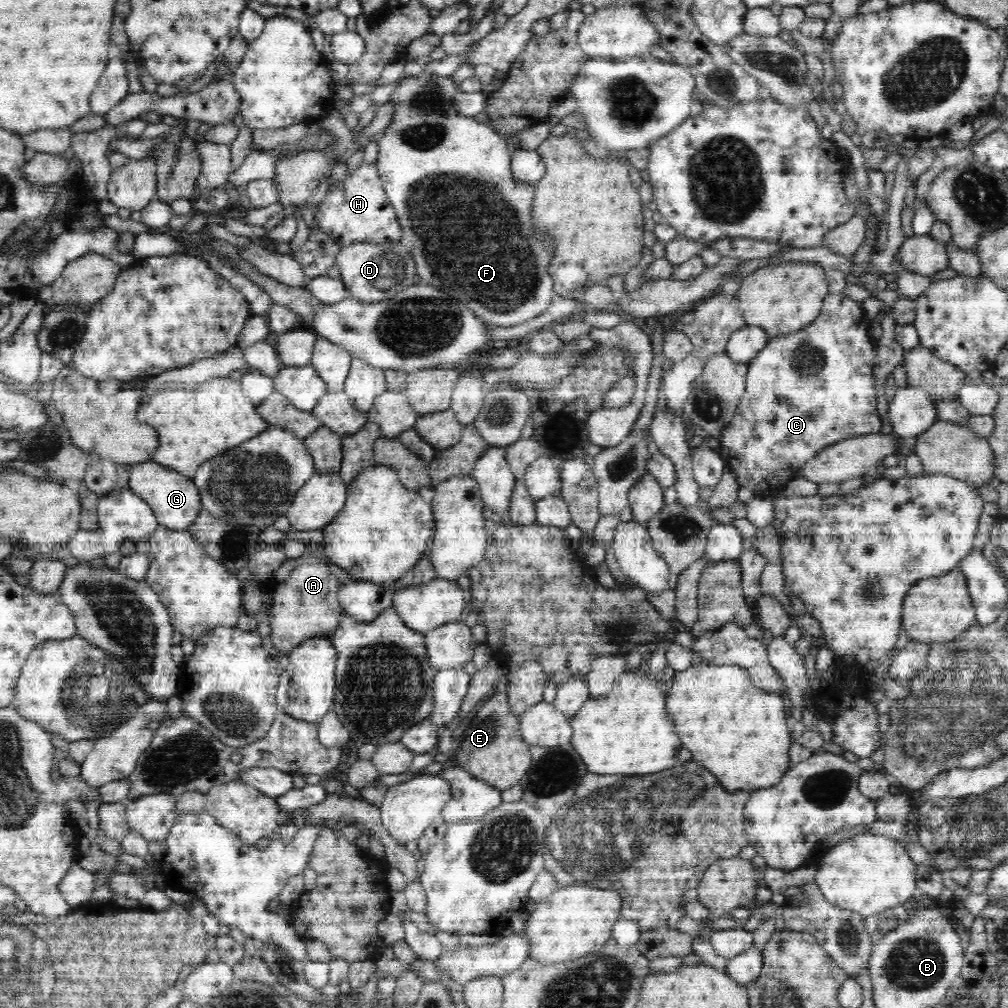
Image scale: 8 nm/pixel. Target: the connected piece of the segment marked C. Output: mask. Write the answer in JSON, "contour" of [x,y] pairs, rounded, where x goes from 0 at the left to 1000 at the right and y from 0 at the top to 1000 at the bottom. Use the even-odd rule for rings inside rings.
{"contour":[[[822,291],[817,295],[813,312],[803,321],[793,328],[784,331],[772,332],[764,335],[762,341],[758,343],[750,354],[742,359],[739,389],[734,397],[733,405],[725,419],[718,425],[714,435],[714,443],[711,446],[715,456],[719,458],[721,464],[729,470],[730,478],[733,482],[732,495],[738,500],[744,499],[750,495],[750,490],[767,490],[772,488],[776,482],[781,481],[792,472],[793,467],[813,449],[813,446],[829,440],[835,437],[859,431],[871,431],[875,425],[875,415],[870,409],[870,388],[869,377],[867,376],[867,357],[869,356],[868,338],[863,336],[863,317],[860,315],[858,309],[853,304],[853,299],[841,295],[838,291]]]}

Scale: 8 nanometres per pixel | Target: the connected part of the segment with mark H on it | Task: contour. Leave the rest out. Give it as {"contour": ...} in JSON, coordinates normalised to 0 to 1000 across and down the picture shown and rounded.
{"contour":[[[357,163],[351,171],[345,173],[339,181],[327,185],[323,196],[313,208],[313,220],[318,230],[334,241],[337,246],[351,240],[379,242],[399,239],[399,225],[393,209],[385,198],[381,181],[377,179],[374,163]]]}

